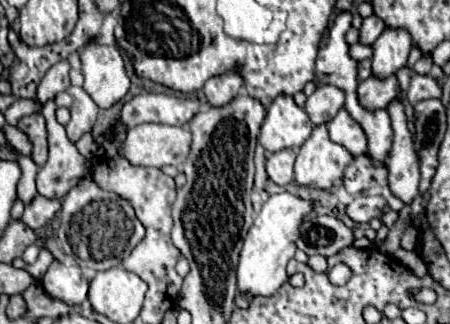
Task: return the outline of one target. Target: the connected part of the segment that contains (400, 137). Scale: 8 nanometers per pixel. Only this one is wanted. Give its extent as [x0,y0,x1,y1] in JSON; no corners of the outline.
[388,98,420,204]

